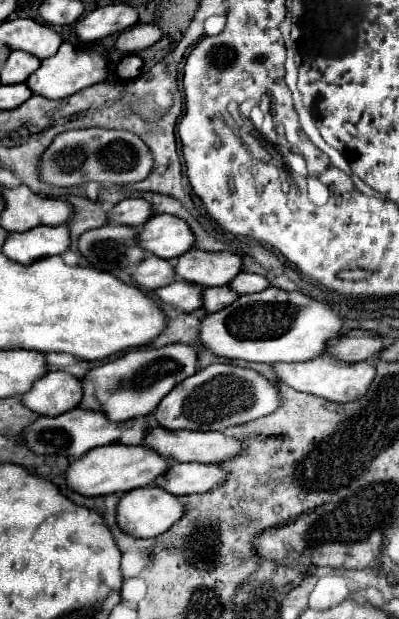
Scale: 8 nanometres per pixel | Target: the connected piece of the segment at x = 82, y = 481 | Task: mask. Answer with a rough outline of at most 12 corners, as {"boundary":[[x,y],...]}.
{"boundary":[[143,445],[95,447],[67,469],[87,497],[155,483],[171,461]]}

